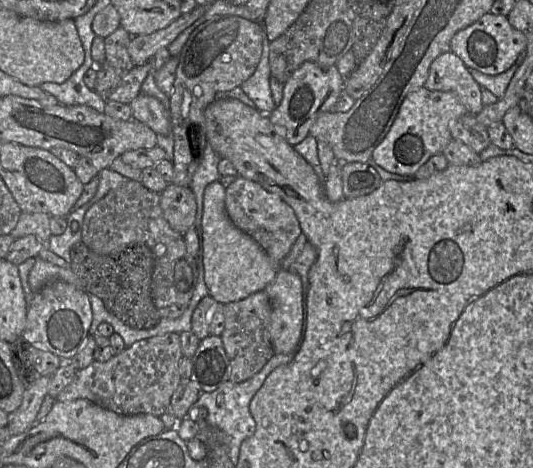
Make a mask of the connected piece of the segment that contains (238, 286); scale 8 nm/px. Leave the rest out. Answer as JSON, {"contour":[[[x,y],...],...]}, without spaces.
{"contour":[[[219,181],[211,182],[205,187],[200,231],[201,243],[199,241],[199,253],[201,250],[204,268],[204,282],[209,295],[216,301],[217,305],[236,302],[255,292],[263,291],[273,281],[278,271],[278,267],[271,262],[260,245],[230,220],[225,208],[225,195],[226,188]]]}

